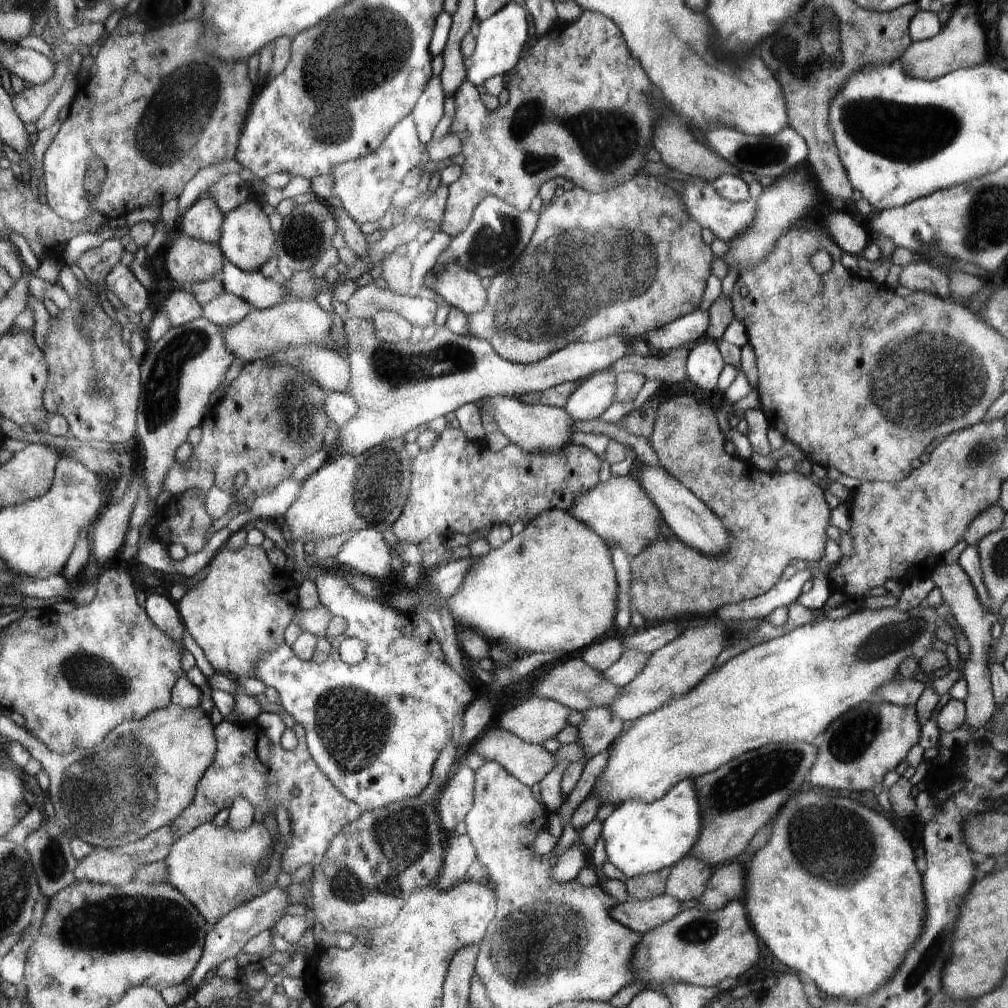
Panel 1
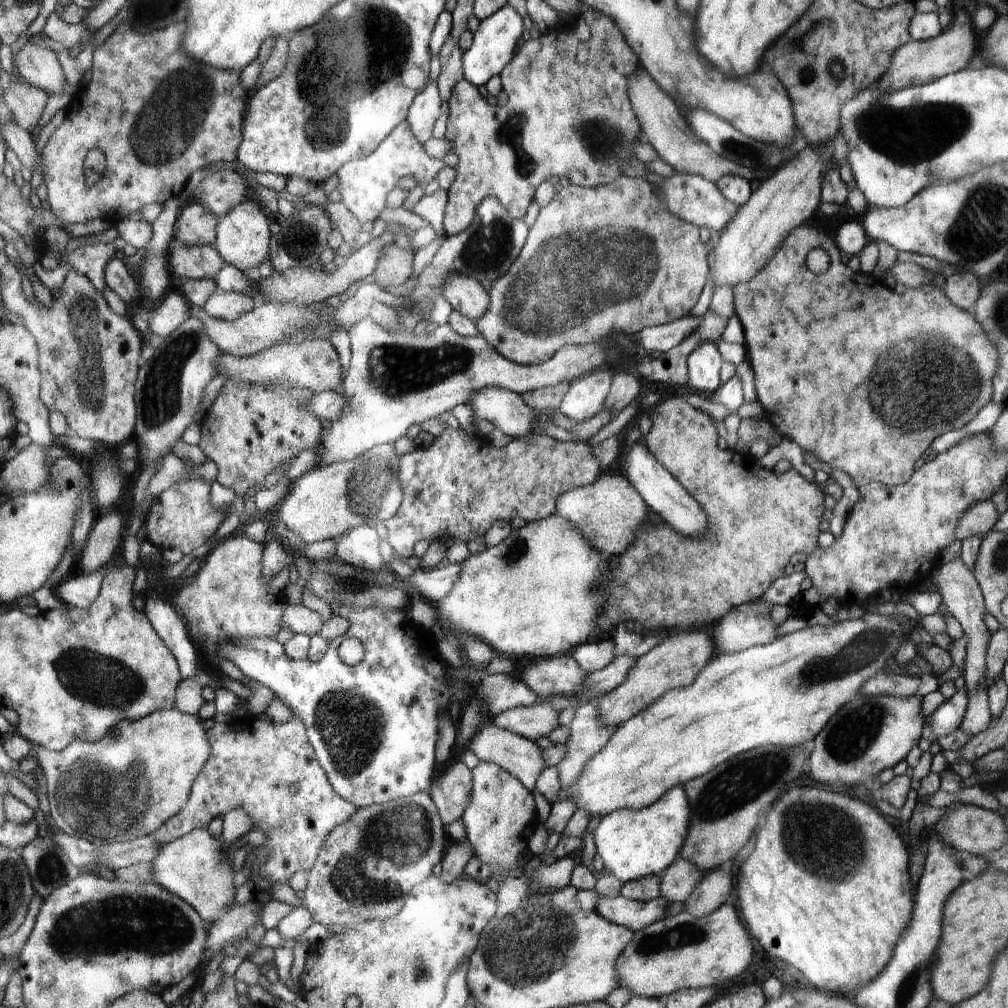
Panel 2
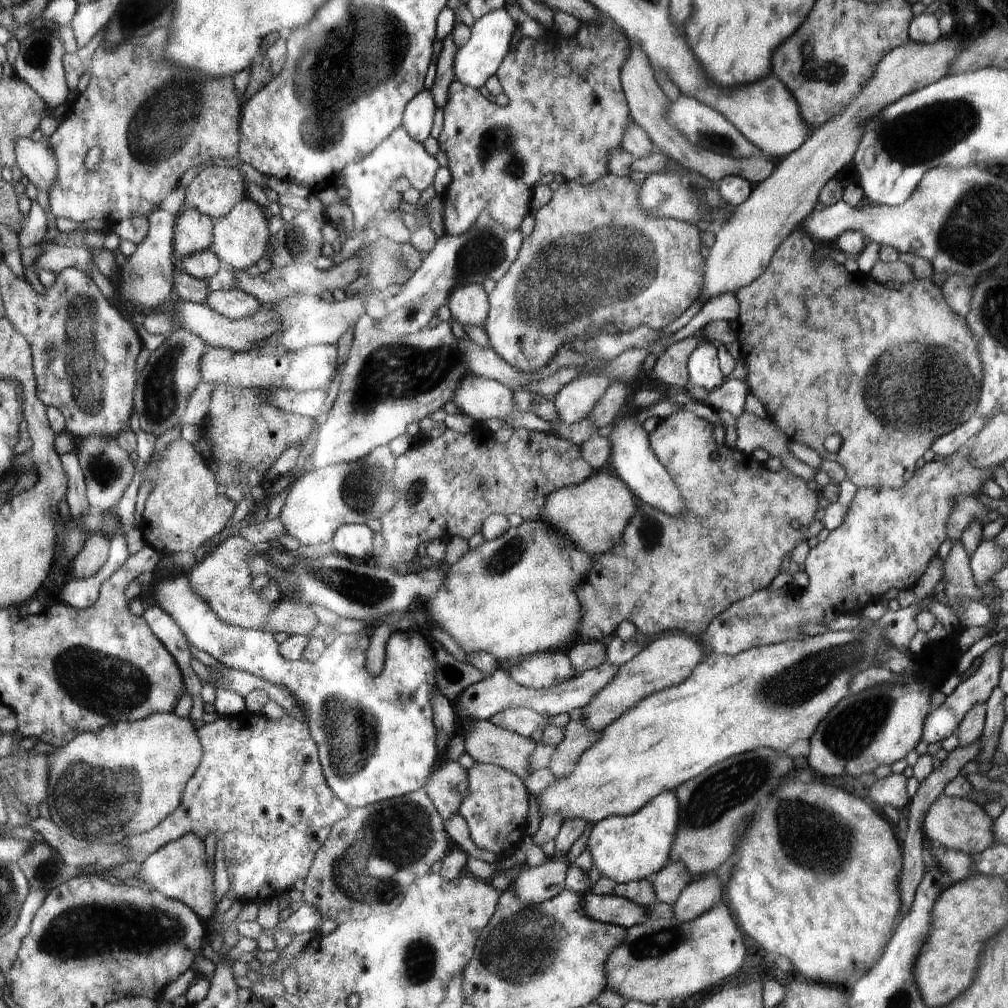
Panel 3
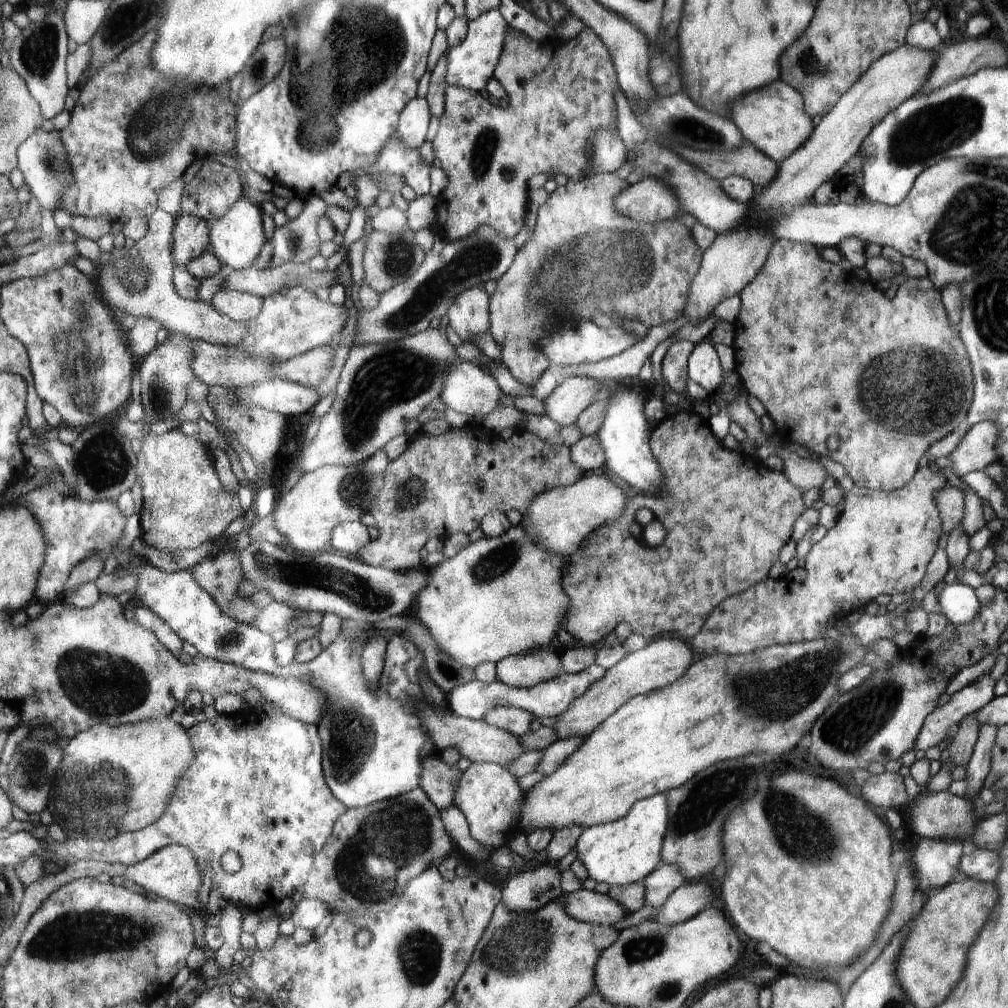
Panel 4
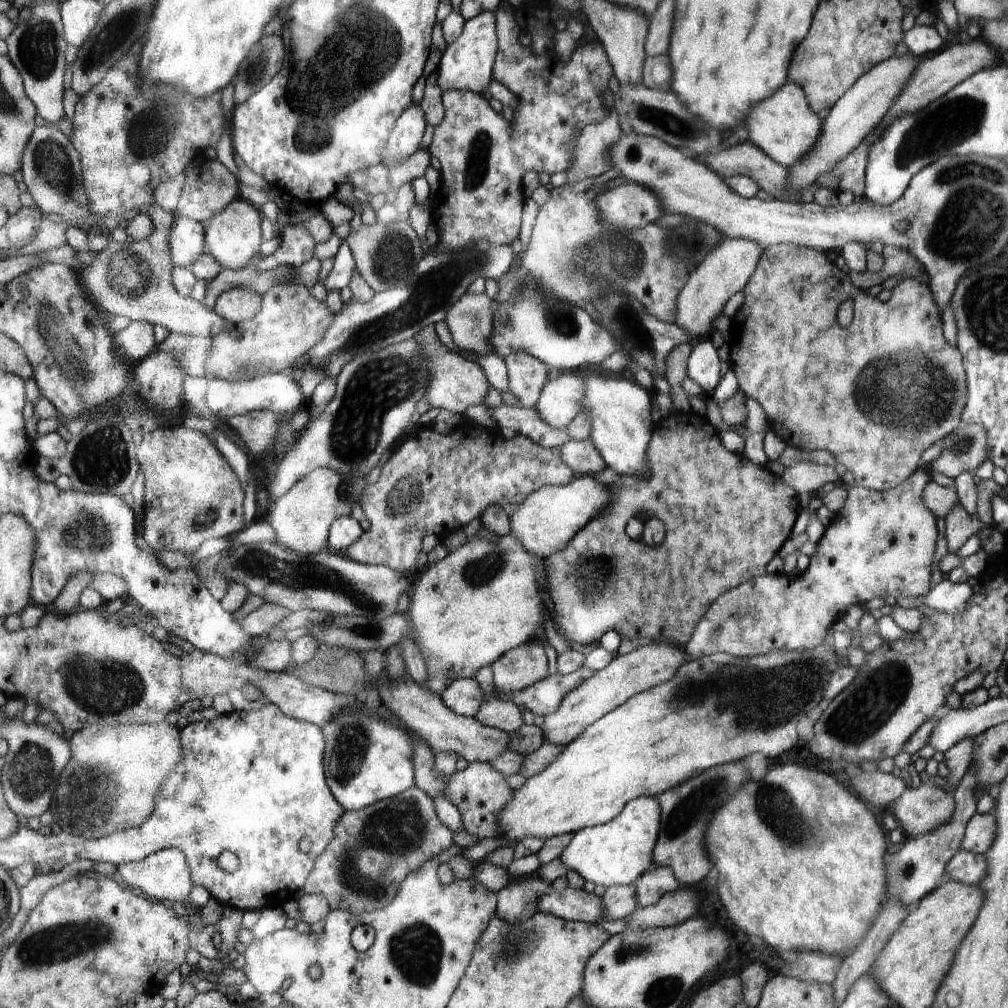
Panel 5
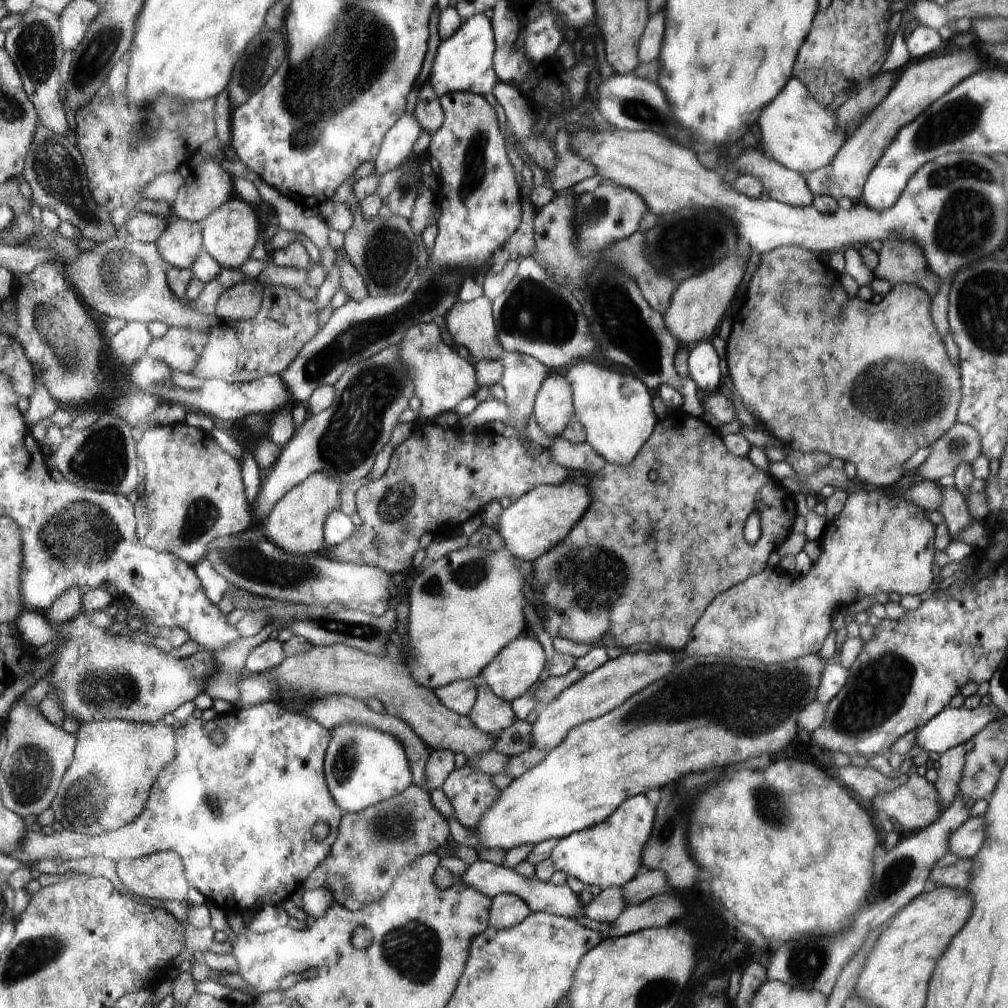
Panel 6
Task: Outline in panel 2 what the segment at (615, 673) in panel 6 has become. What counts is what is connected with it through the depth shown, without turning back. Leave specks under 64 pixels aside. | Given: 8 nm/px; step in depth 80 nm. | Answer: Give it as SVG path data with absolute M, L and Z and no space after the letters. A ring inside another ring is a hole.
M705 630L678 632L674 636L667 636L658 646L638 657L625 681L598 698L597 703L603 723L619 726L648 709L669 690L689 687L698 673L718 653L710 634L710 631Z

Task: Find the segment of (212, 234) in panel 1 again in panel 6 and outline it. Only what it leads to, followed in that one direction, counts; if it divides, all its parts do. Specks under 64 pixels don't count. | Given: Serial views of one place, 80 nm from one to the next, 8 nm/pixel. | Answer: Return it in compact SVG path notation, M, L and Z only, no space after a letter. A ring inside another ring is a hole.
M175 217L156 240L161 255L171 267L190 269L204 249L201 223Z

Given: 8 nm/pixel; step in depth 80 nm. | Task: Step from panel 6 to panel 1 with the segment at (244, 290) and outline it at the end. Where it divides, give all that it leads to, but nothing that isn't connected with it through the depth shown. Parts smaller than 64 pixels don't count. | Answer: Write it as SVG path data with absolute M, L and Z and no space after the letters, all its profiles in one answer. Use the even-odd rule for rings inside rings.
M224 291L218 298L203 306L204 318L217 324L219 327L231 327L244 321L250 314L251 304L246 299Z

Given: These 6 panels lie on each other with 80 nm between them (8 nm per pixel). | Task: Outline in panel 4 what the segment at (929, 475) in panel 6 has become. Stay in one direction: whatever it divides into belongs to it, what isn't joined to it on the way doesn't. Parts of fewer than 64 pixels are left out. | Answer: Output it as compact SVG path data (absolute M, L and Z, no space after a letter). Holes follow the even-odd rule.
M980 421L966 430L958 446L949 455L958 477L972 471L984 471L992 462L999 462L998 423Z

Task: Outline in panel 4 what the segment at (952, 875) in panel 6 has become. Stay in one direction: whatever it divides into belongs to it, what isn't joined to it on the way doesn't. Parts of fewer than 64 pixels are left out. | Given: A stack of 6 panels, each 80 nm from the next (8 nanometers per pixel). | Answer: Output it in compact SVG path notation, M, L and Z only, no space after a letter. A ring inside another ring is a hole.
M984 847L966 849L960 859L961 876L992 882L998 876L1002 866L1002 858L998 852L986 850Z

